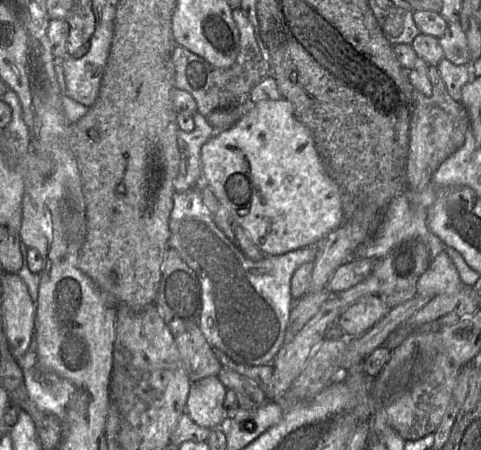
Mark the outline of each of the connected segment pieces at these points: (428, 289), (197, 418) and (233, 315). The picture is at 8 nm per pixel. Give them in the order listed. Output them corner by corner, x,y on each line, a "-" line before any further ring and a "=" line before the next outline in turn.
443,250
433,258
429,268
417,282
417,295
435,297
446,293
455,293
464,286
459,273
=
217,376
193,382
186,402
186,412
195,423
208,429
225,426
223,403
226,391
=
200,186
190,188
183,192
175,191
173,195
173,208
170,214
169,220
169,248
175,249
180,254
183,261
197,274
201,286
202,286
202,310
199,320
199,327
209,342
210,346
215,349
219,349
224,352
233,361
249,365
271,365
279,349
282,347
285,337
286,327
289,321
290,313
293,308
294,300
291,295
291,279
296,269
304,263
314,262
316,258
316,246
307,246
300,248
283,255
278,256
265,256
263,259
253,261
247,258
228,238
227,236
216,226
215,222
211,218
209,211
205,207
202,200
202,189

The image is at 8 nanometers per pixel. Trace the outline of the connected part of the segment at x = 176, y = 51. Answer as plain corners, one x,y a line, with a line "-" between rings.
241,8
233,9
232,16
239,32
240,50
230,67
217,68
180,45
176,45
172,52
175,68
174,86
194,97
198,111
203,116
208,116
216,109
231,107
250,100
252,88
271,75
271,68
262,56
251,22

